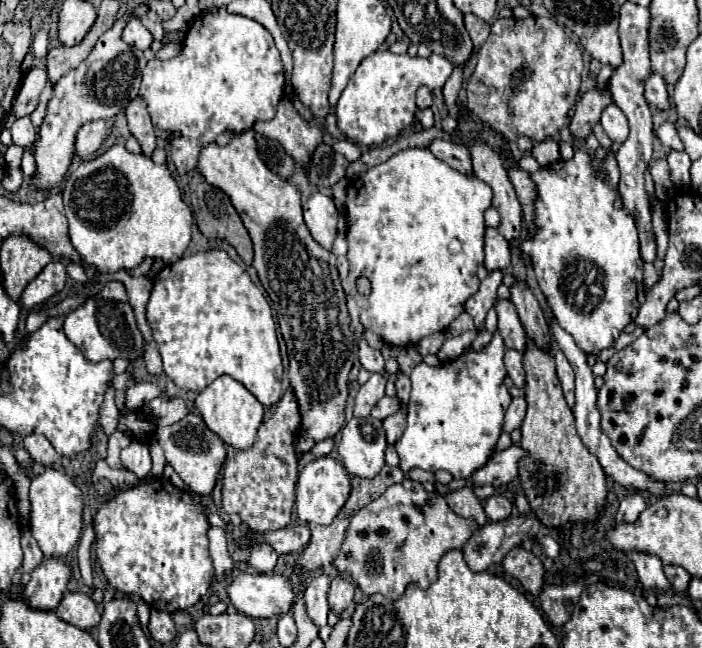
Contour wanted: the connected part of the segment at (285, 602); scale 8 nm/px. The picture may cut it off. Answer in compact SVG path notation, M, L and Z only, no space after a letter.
M238 574L228 584L230 602L250 618L274 618L286 614L294 602L294 588L282 574Z

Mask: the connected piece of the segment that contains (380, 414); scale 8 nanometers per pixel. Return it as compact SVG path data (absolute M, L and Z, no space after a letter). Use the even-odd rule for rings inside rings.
M384 396L382 400L378 400L378 404L372 409L371 416L378 418L378 420L384 420L384 418L392 416L392 414L398 412L398 410L400 410L400 402L396 400L396 396L394 396L394 398Z

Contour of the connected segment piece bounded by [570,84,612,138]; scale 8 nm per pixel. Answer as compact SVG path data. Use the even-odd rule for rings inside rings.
M604 84L602 90L592 88L588 90L576 104L576 112L570 122L570 132L576 138L586 138L592 132L592 126L600 120L602 110L612 104L610 84Z

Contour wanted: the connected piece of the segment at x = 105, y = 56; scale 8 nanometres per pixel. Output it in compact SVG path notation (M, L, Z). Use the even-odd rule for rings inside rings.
M130 16L116 20L116 24L108 32L104 32L104 36L100 36L88 58L78 68L62 76L54 86L46 116L40 124L40 138L34 144L36 172L32 176L32 186L36 190L44 192L62 184L72 158L76 156L76 134L86 122L114 118L116 114L126 110L128 100L134 100L138 96L146 58L142 50L128 48L128 44L120 40L120 32L128 20Z

